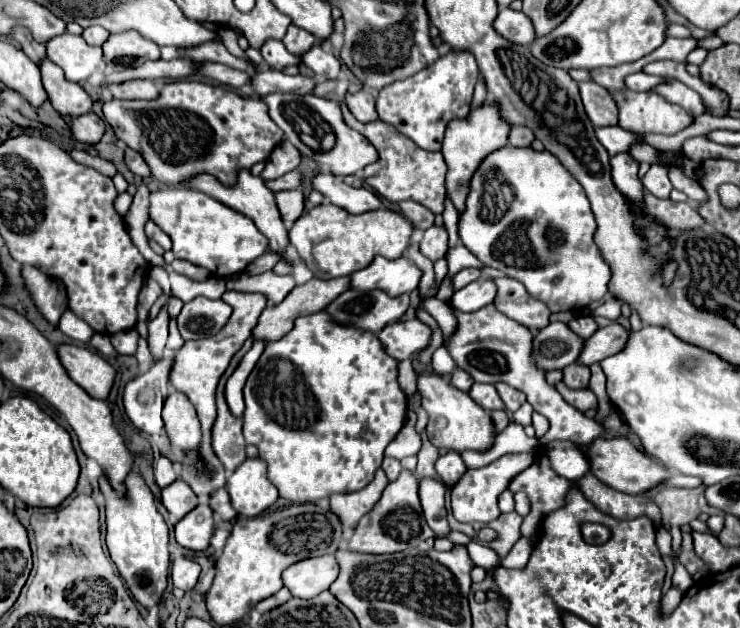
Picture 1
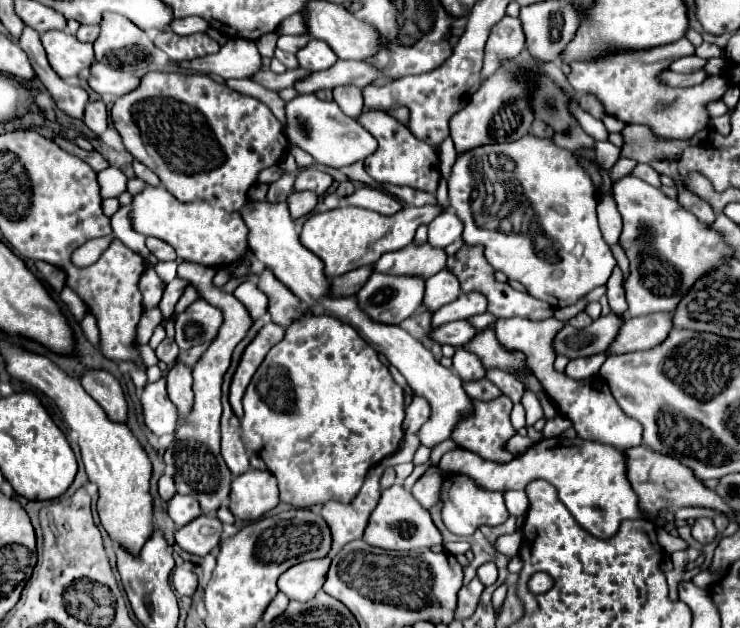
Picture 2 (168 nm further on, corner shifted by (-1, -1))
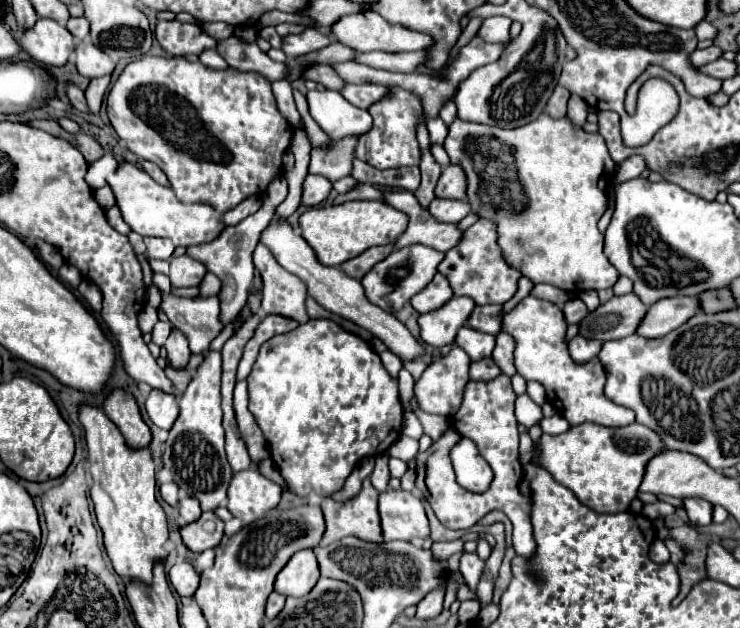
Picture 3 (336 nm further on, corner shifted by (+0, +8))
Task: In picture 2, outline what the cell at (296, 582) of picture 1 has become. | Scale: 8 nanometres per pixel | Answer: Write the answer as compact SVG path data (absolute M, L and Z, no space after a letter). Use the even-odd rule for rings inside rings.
M324 557L324 559L304 561L290 567L286 573L280 575L278 589L286 593L288 599L294 599L300 603L310 601L324 585L330 561L332 561L330 557Z

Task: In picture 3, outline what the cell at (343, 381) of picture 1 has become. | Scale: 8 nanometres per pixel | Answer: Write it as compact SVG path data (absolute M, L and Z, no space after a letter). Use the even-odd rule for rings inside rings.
M309 320L295 328L295 332L267 340L261 346L247 384L249 410L269 442L273 462L279 466L289 490L297 496L311 492L329 496L341 490L345 478L365 456L387 452L401 436L403 406L397 380L387 374L381 358L363 338L343 330L333 320Z

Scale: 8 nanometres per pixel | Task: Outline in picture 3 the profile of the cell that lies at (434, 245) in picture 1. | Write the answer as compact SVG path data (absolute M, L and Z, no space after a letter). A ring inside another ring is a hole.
M433 198L429 204L429 212L439 220L439 222L461 222L469 212L469 202L467 200L449 200L449 198Z

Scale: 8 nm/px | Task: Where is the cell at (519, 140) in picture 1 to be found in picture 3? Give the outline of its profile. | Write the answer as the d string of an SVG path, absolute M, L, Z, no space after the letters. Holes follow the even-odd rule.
M557 86L555 92L553 92L553 96L551 96L549 102L547 102L547 112L549 112L549 116L553 116L553 118L557 118L557 116L565 116L569 96L571 96L571 94L569 94L567 88Z

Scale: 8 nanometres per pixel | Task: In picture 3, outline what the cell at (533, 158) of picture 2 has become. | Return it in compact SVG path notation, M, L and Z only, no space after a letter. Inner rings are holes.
M547 112L535 122L513 130L455 118L443 146L451 164L461 164L467 174L467 200L471 210L481 218L493 218L497 222L503 256L509 264L519 268L523 276L529 276L535 284L545 282L567 292L601 290L617 282L619 272L605 258L603 234L597 230L597 222L607 210L605 190L617 168L601 134L589 134L577 128L567 116L551 118Z

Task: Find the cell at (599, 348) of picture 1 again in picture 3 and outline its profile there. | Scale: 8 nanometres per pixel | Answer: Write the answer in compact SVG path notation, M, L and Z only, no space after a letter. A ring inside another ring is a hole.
M673 296L663 298L655 302L647 316L643 318L641 326L637 328L639 336L647 338L661 338L681 324L685 324L689 318L693 318L701 310L697 296Z

